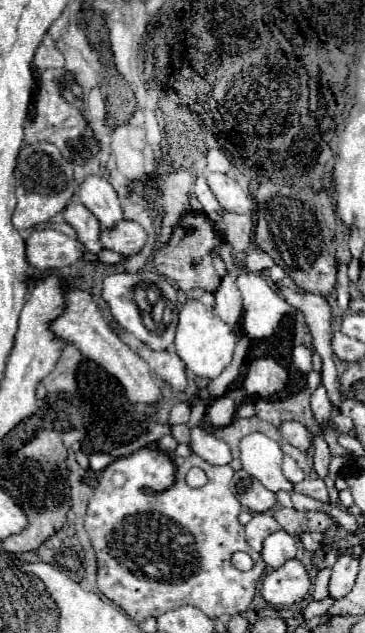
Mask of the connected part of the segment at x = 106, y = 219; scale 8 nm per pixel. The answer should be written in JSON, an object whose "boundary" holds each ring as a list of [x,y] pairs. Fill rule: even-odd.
{"boundary":[[[89,175],[79,185],[77,197],[99,219],[103,227],[113,227],[117,221],[123,219],[117,193],[105,177]]]}

